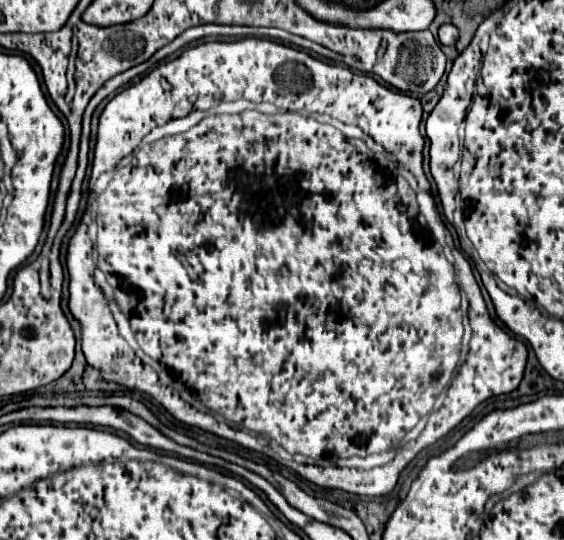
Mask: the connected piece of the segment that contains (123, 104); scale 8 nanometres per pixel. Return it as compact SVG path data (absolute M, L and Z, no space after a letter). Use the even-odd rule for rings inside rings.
M242 39L242 41L232 41L232 43L218 43L218 41L200 43L196 47L186 49L178 59L162 63L152 73L148 73L140 83L136 83L136 85L128 87L126 91L118 93L106 105L106 109L100 115L98 141L96 141L94 165L92 165L90 179L98 179L103 173L109 172L112 173L113 177L112 183L105 186L104 193L99 194L96 198L91 197L91 189L95 183L90 184L89 181L90 196L88 201L95 201L98 228L96 223L92 223L92 215L84 213L74 237L70 239L70 245L68 245L68 273L70 273L68 307L70 307L72 315L82 325L82 351L86 355L86 361L94 369L98 369L106 381L114 381L114 383L124 385L128 389L138 389L138 391L144 391L144 393L152 395L160 405L164 405L182 423L206 429L206 431L210 431L214 435L220 435L220 437L226 437L226 439L232 439L232 441L240 443L242 447L248 447L248 449L266 453L268 457L279 459L280 463L290 461L290 467L294 471L298 471L304 479L316 483L318 487L342 489L342 491L356 493L356 495L376 497L376 495L390 493L394 489L396 481L398 481L400 471L420 453L420 449L436 443L442 435L446 435L450 429L454 429L466 415L470 415L474 411L474 407L478 403L486 401L492 395L510 393L512 389L516 389L520 385L520 381L522 381L522 373L524 373L524 367L526 367L526 347L524 347L522 341L516 341L514 337L508 337L492 321L492 317L490 317L490 313L486 309L482 291L480 291L480 287L478 287L478 283L476 283L476 279L472 275L472 267L464 259L462 253L460 253L460 267L456 267L458 277L460 277L459 287L458 280L454 279L452 265L446 261L440 243L432 237L430 229L426 227L426 223L424 223L424 219L420 215L414 189L398 173L398 167L390 167L388 161L384 161L386 171L354 171L354 167L346 167L346 165L342 167L340 147L344 143L344 135L338 129L322 125L316 119L312 119L310 115L314 111L328 113L334 119L340 119L342 123L358 125L378 145L382 145L390 155L394 155L398 159L398 163L418 179L418 185L422 189L430 187L428 181L426 181L426 175L422 171L422 149L424 149L424 137L420 133L422 105L420 105L420 101L416 97L412 97L408 93L402 93L402 91L392 91L392 89L380 85L370 75L362 75L362 73L356 75L348 67L328 65L324 61L318 61L318 59L310 57L306 51L300 51L300 49L282 45L282 43L274 43L270 39ZM239 99L246 99L256 106L253 109L245 110L244 113L217 114L217 108L221 108L220 102L233 102ZM192 109L202 109L202 111L205 111L205 117L194 129L190 129L186 133L172 135L172 122L168 121L186 117ZM97 233L97 255L100 253L98 255L98 267L106 273L108 283L116 287L116 299L118 299L120 309L132 319L132 329L134 329L138 347L144 353L148 353L150 357L158 359L160 365L164 365L168 369L168 373L174 377L174 381L180 383L184 389L188 389L194 399L198 399L202 405L214 409L216 413L224 415L228 421L242 425L250 433L244 431L244 429L234 429L234 427L228 427L228 425L220 425L214 419L214 415L198 411L194 405L190 405L188 401L184 401L180 397L180 391L176 387L160 383L158 373L150 365L142 363L142 359L136 355L136 351L128 347L128 343L122 339L122 335L120 335L120 331L116 327L116 321L112 317L112 311L108 307L108 299L106 299L104 291L94 283L96 263L92 259L90 239L96 237ZM264 437L266 439L276 439L282 445L281 447L275 441L271 441L271 445L274 445L277 453L272 451L272 447L266 443ZM324 455L331 455L332 466L300 465L313 463L313 459L310 457L324 457Z

